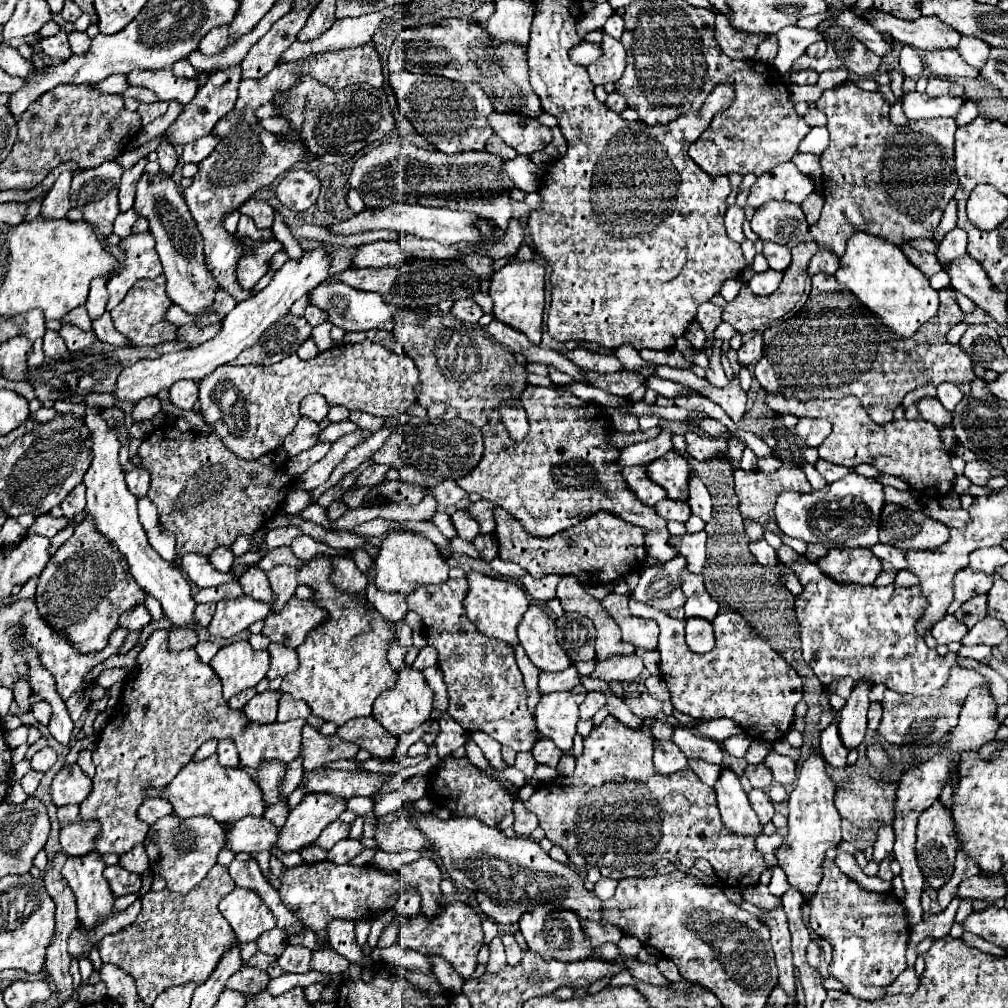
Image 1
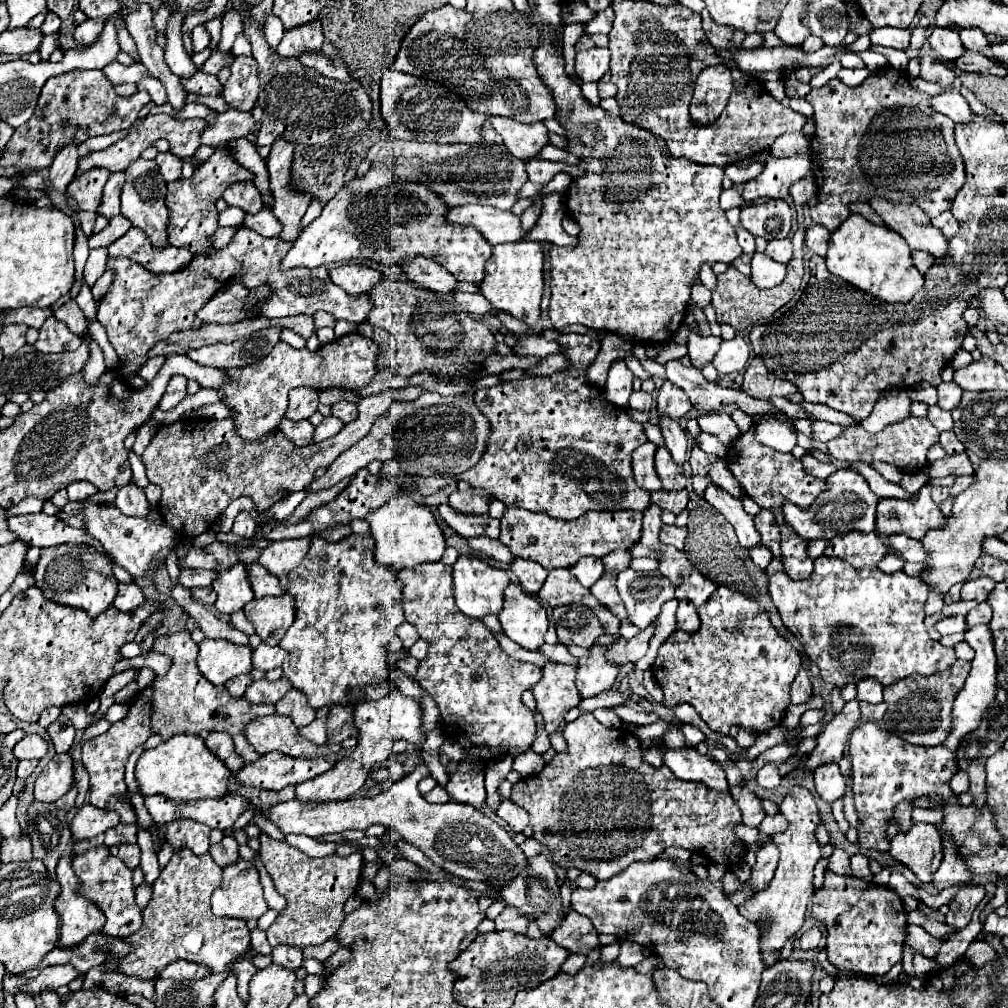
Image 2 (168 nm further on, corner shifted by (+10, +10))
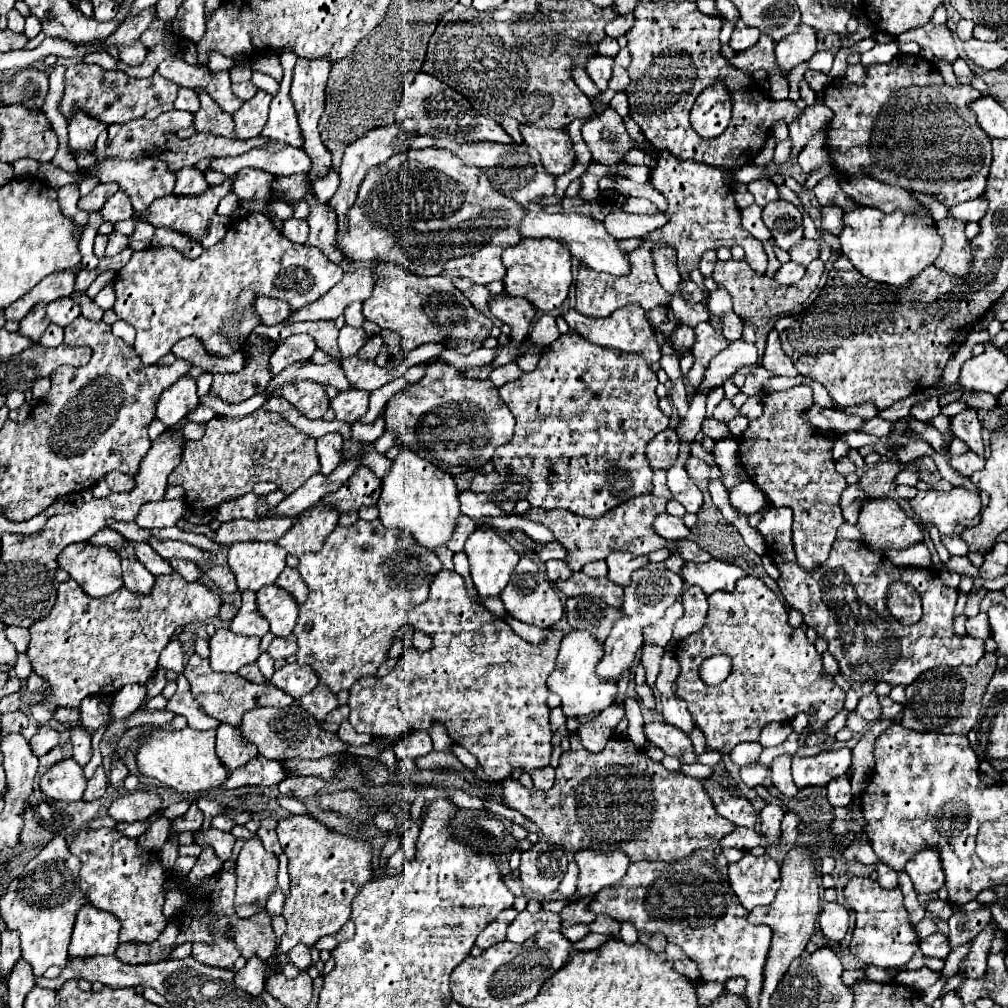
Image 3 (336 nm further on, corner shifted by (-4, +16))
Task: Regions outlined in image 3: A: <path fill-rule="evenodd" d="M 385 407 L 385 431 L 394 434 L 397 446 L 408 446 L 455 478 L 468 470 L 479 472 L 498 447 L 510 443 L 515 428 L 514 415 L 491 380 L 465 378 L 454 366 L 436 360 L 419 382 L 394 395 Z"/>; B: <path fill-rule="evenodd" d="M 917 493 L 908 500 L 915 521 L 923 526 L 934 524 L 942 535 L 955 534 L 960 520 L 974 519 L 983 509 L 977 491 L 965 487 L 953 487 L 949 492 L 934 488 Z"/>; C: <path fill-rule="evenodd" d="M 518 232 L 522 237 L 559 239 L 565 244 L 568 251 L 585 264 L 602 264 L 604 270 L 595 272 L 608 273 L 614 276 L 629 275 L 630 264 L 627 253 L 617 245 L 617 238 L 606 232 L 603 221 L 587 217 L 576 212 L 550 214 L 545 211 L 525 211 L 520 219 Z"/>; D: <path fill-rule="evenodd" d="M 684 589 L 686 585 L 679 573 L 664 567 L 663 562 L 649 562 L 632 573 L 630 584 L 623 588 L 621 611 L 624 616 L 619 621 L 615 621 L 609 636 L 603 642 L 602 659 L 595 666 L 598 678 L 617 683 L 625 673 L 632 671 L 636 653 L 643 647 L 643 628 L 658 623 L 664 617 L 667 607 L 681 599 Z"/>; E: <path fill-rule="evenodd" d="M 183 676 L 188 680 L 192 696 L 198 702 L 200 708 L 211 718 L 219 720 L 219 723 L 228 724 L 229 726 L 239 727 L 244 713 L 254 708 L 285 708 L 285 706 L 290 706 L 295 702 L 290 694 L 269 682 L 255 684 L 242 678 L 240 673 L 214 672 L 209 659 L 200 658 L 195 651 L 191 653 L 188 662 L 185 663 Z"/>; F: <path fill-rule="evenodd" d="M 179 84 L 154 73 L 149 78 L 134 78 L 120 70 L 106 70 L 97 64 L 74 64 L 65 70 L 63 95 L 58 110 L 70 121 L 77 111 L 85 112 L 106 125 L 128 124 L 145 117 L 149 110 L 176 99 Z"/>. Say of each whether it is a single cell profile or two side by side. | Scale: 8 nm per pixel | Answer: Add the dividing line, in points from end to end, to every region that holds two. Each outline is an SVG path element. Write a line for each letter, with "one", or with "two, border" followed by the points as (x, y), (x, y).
A: one
B: one
C: one
D: one
E: one
F: one

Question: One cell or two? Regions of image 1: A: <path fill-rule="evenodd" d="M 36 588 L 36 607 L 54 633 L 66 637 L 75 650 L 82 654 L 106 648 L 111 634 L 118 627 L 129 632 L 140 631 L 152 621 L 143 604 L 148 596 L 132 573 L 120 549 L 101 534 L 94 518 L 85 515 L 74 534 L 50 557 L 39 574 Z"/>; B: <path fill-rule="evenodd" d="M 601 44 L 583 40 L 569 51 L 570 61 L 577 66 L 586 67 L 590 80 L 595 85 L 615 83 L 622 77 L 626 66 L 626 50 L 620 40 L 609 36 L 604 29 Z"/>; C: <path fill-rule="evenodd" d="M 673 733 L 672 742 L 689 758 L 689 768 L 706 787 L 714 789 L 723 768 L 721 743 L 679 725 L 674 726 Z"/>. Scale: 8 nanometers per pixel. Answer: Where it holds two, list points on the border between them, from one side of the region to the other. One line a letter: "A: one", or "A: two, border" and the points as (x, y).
A: two, border (142, 605), (138, 604), (127, 609), (117, 619), (119, 626)
B: two, border (601, 44), (602, 53), (587, 67)
C: two, border (689, 759), (701, 759), (710, 763), (721, 764)

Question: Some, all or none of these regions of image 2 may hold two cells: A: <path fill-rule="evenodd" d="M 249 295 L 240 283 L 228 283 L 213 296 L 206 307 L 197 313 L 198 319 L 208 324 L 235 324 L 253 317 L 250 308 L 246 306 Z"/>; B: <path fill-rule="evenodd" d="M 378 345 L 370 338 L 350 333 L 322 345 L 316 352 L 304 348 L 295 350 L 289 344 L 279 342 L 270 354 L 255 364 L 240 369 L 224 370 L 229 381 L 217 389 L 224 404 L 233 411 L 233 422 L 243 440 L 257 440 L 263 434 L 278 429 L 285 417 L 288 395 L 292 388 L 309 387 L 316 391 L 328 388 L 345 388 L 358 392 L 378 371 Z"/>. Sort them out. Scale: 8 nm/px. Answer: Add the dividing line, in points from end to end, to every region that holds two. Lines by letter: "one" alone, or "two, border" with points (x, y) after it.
A: one
B: one

